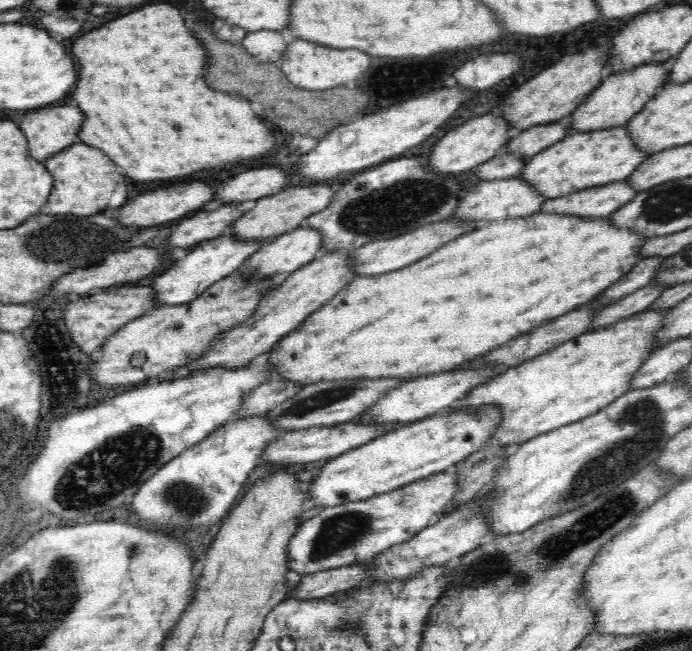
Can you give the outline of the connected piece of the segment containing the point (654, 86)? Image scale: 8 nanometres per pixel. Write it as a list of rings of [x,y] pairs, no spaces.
[[[670,60],[660,64],[644,63],[631,69],[606,74],[600,86],[581,103],[581,106],[569,116],[570,132],[590,132],[590,130],[608,130],[614,126],[624,126],[644,110],[644,106],[653,100],[660,88],[666,84]]]

